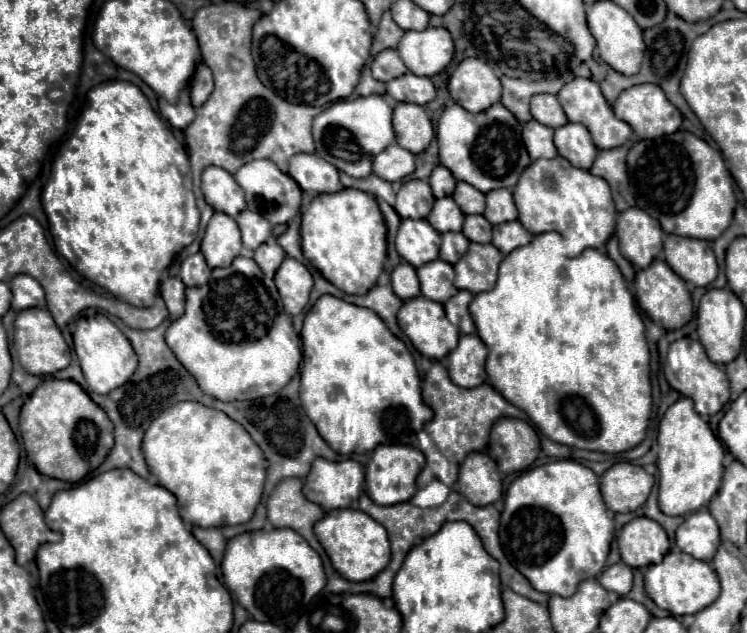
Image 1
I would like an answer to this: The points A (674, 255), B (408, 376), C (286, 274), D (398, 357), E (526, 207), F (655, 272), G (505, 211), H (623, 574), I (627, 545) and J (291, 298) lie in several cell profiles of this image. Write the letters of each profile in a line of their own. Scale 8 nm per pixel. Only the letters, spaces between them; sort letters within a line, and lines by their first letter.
A
B D
C J
E
F
G
H
I

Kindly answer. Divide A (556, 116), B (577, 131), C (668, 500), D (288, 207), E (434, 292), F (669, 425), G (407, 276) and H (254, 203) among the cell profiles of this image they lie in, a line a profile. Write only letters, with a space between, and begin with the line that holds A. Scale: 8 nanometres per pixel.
A
B
C F
D H
E
G

